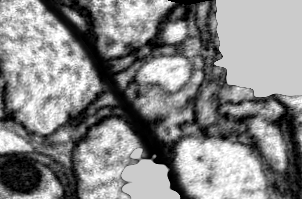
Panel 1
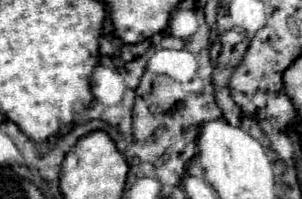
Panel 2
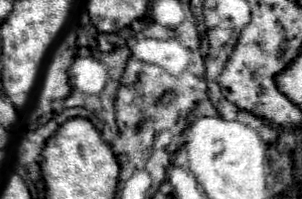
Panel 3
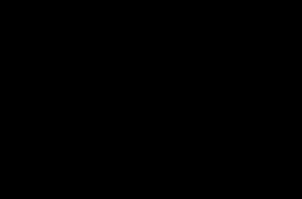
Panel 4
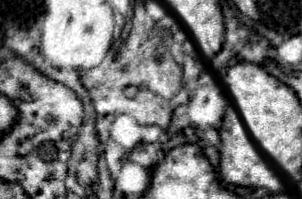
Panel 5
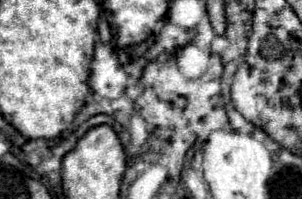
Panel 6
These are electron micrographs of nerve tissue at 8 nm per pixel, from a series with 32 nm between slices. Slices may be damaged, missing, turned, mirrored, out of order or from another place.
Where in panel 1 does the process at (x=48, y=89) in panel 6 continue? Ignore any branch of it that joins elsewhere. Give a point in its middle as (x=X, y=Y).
(x=49, y=34)

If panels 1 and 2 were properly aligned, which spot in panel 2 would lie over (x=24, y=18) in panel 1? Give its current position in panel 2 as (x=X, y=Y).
(x=17, y=29)

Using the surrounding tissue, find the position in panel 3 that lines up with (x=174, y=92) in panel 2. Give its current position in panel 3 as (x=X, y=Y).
(x=163, y=84)

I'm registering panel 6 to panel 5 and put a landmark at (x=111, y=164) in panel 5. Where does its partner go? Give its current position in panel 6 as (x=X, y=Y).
(x=208, y=30)

